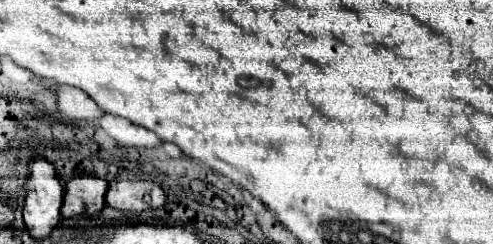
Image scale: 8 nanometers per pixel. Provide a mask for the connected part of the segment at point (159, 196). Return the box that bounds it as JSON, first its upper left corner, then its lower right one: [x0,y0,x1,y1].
[106,181,166,213]

